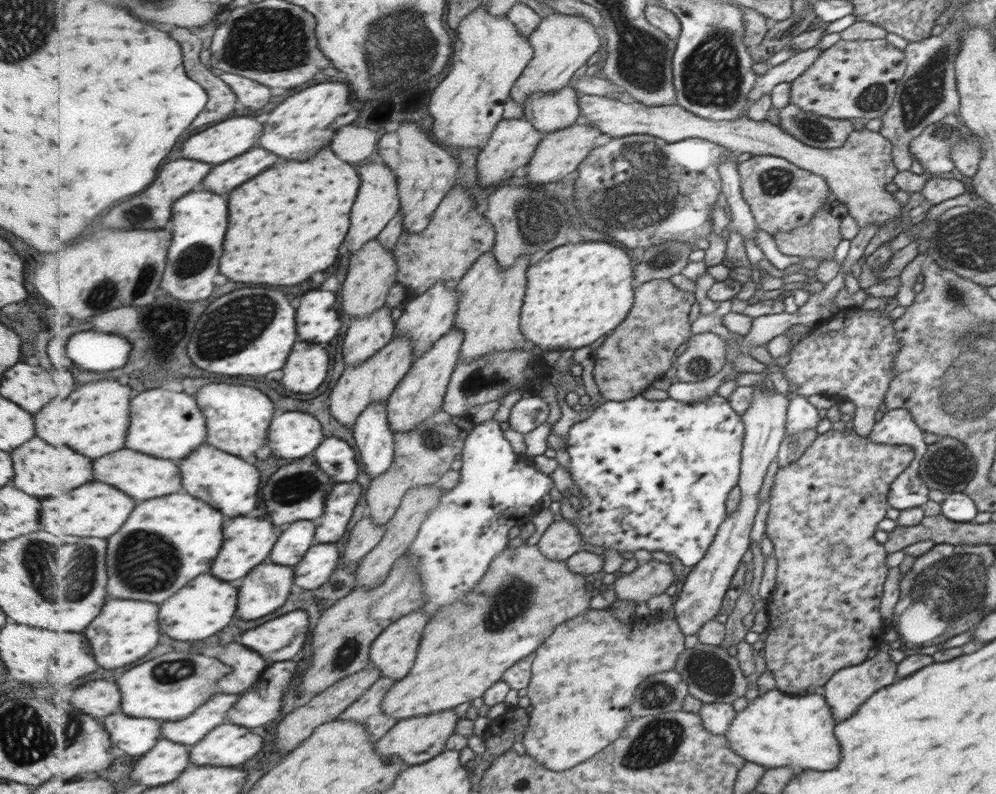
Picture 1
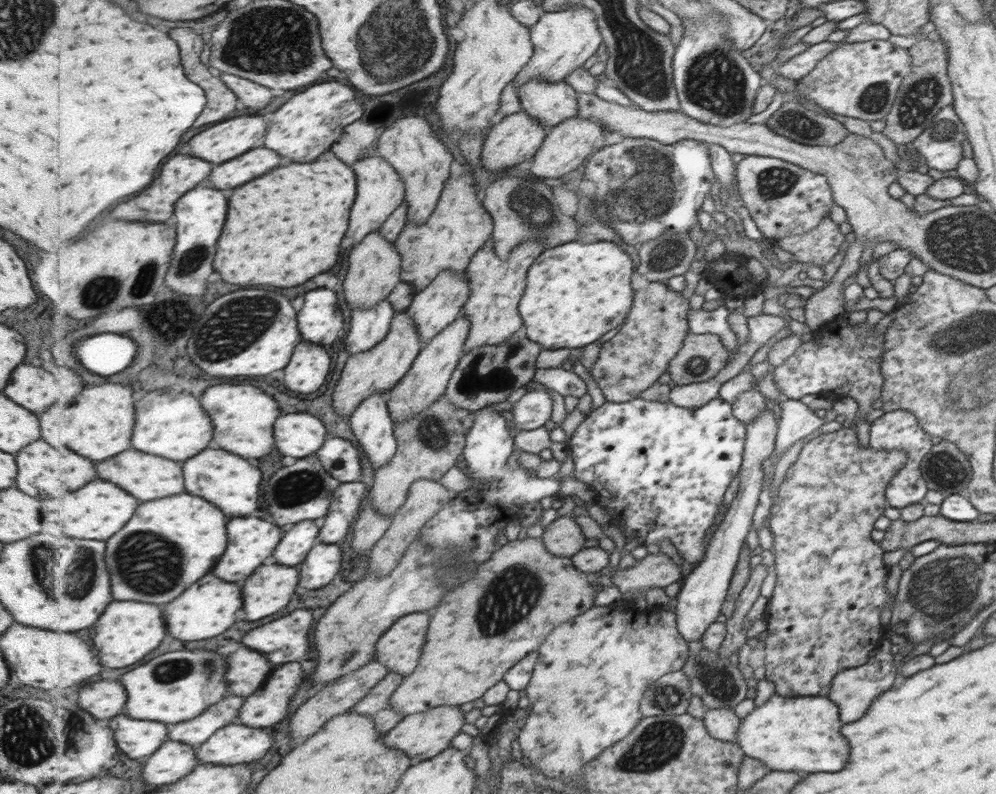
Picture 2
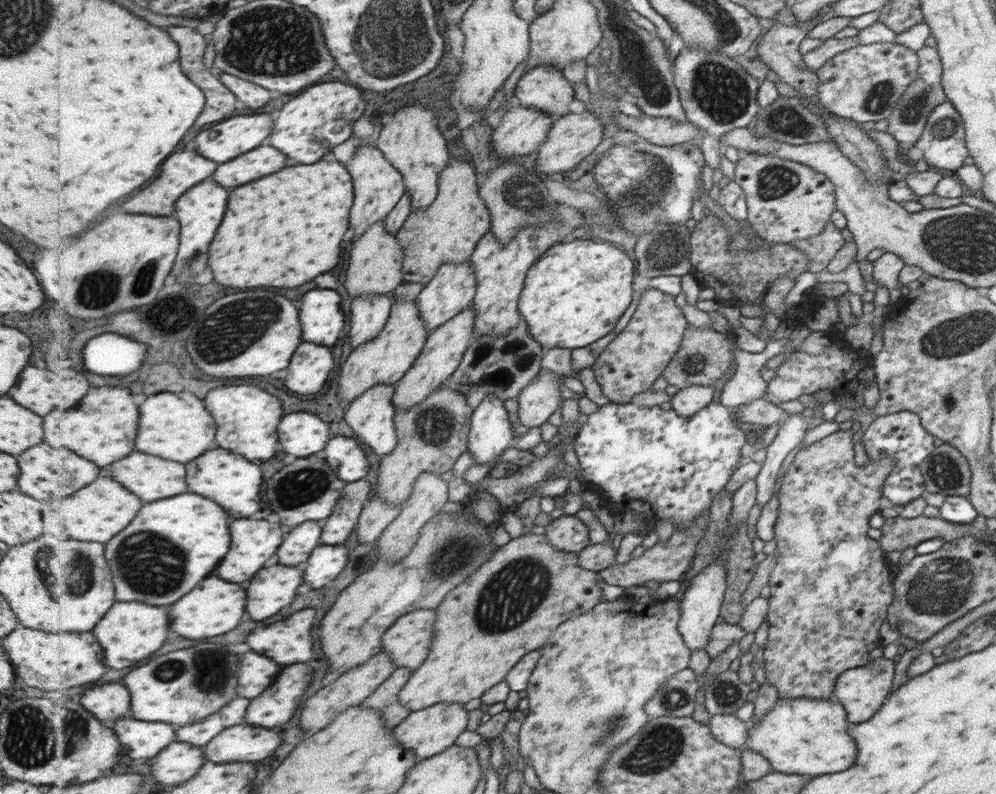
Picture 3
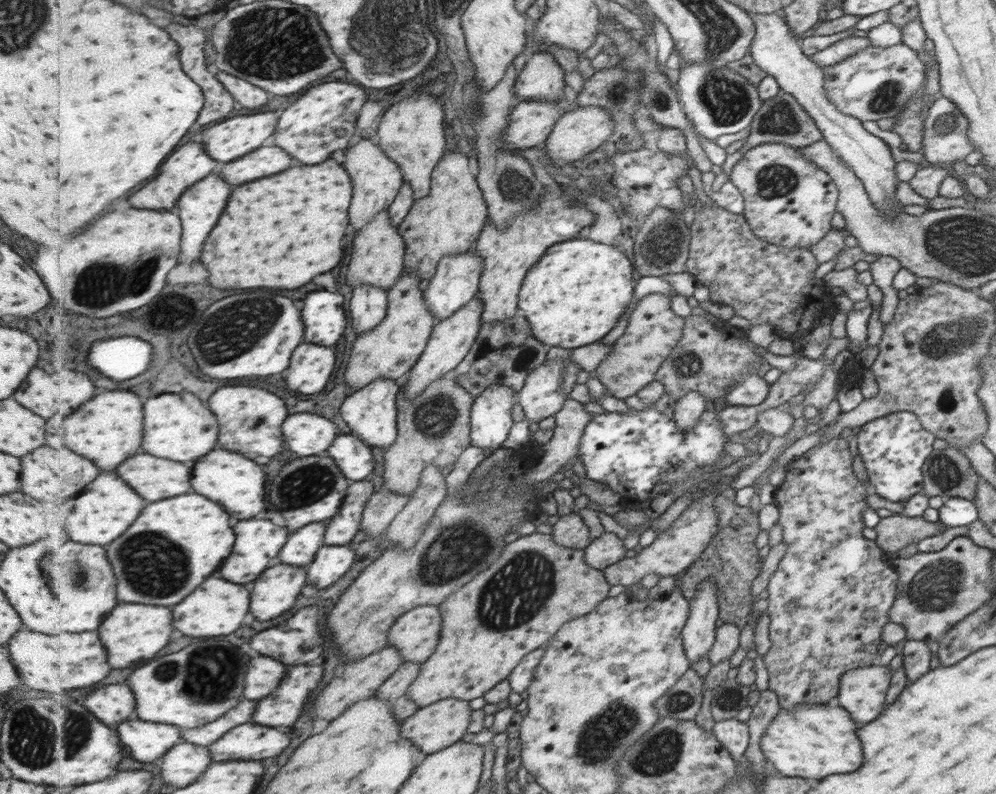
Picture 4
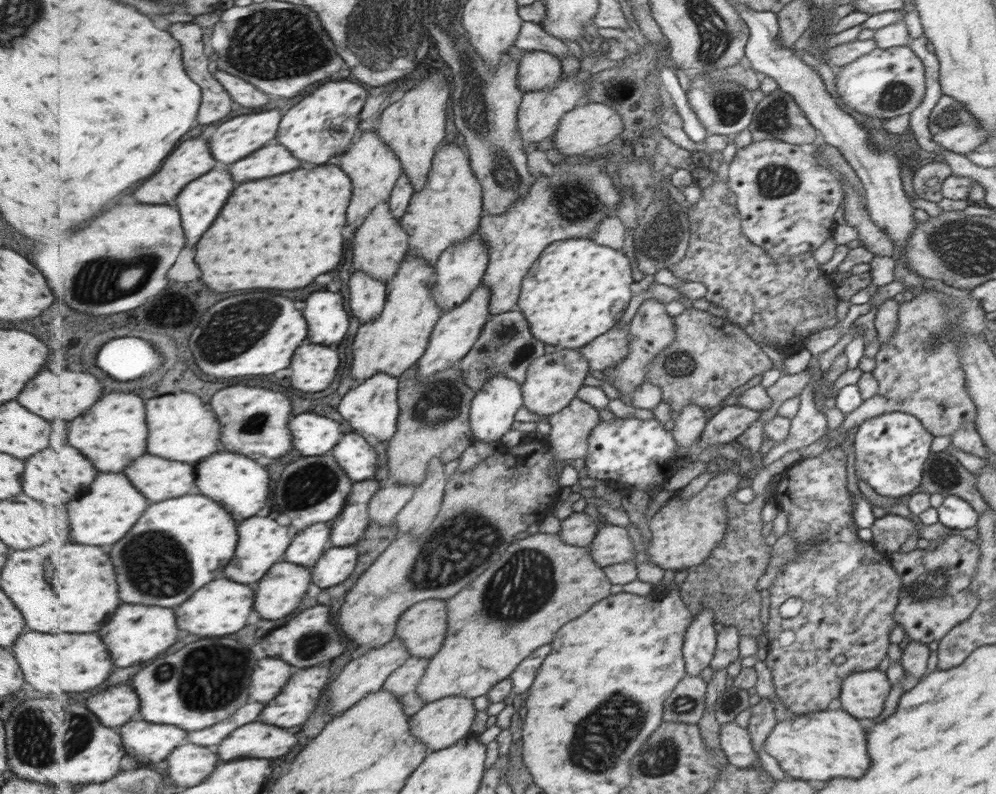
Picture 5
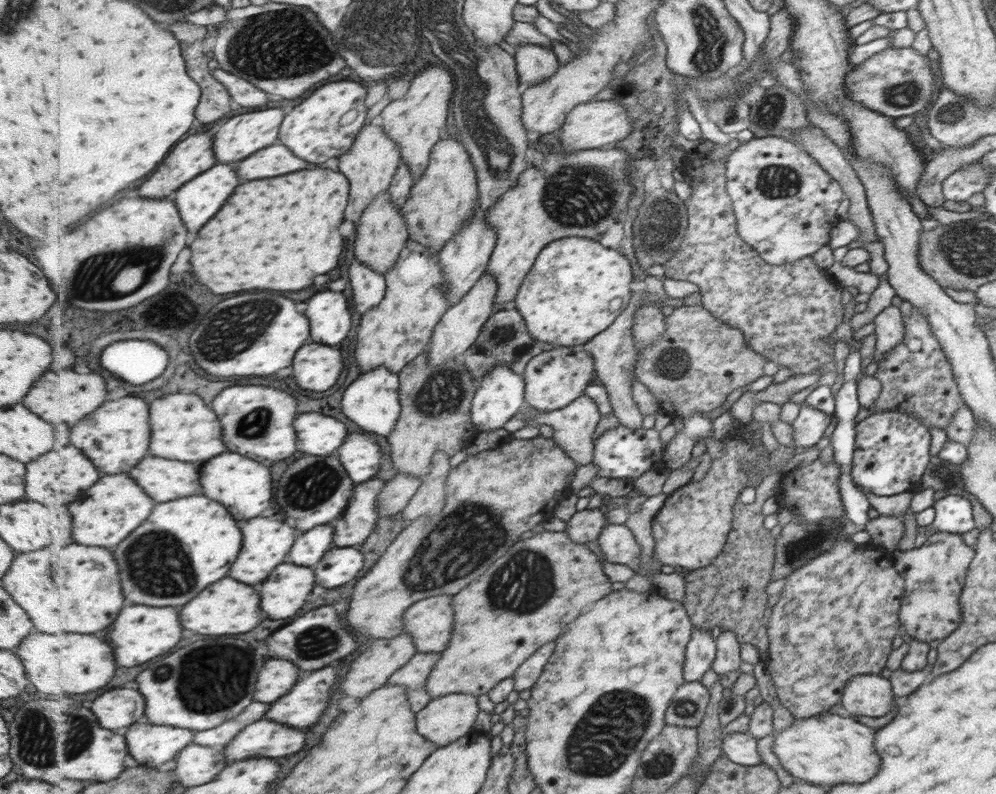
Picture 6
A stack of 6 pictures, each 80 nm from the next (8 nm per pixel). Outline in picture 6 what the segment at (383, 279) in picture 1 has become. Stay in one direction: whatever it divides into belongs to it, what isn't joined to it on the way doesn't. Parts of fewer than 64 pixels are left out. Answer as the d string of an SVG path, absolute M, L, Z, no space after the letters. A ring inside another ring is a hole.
M389 192L378 194L363 214L363 222L357 228L357 260L365 262L369 268L373 268L377 274L386 275L395 268L402 250L406 248L410 238L410 230L402 210L395 207Z

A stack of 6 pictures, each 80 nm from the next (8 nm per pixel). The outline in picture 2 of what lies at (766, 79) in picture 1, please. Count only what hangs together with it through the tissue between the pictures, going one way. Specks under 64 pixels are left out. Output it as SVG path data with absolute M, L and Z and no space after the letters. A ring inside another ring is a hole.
M825 40L814 45L809 45L805 51L792 56L784 63L776 64L775 71L779 76L796 82L799 78L811 72L819 60L827 56L833 48L843 42L845 40L838 43Z

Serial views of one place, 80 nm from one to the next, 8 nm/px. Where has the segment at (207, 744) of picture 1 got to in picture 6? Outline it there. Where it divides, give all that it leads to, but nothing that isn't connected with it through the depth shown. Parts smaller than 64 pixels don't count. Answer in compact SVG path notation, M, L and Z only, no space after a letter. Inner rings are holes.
M259 720L243 730L233 744L227 746L225 754L231 760L245 760L245 758L281 758L301 752L307 746L305 732L297 728L283 726L273 720Z

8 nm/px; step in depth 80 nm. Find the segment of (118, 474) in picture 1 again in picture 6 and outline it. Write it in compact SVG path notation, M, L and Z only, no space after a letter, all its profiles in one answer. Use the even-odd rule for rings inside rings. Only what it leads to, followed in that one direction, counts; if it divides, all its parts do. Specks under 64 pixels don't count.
M145 458L135 466L131 476L151 494L157 502L171 502L199 494L201 468L191 462L179 462L169 458Z

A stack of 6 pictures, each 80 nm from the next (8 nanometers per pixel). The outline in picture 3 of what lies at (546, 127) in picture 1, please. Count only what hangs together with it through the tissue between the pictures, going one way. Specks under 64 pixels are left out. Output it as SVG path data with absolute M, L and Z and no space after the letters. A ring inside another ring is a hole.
M551 65L536 66L521 76L515 88L514 99L517 104L527 108L534 108L549 113L555 120L568 115L569 104L576 96L576 88L565 74L557 67Z

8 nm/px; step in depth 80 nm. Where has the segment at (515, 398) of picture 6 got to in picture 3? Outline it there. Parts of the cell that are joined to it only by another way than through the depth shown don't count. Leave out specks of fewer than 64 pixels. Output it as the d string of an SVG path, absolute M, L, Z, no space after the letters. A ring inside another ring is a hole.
M487 395L474 409L469 451L473 453L476 464L493 464L514 445L513 421L506 401L497 395Z

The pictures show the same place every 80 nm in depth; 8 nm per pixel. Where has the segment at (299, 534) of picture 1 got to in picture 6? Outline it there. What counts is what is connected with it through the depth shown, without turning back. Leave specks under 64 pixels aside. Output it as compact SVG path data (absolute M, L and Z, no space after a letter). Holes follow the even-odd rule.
M333 524L319 525L305 532L297 542L295 550L291 550L291 558L287 562L295 562L299 566L317 564L329 550L334 548L335 527Z

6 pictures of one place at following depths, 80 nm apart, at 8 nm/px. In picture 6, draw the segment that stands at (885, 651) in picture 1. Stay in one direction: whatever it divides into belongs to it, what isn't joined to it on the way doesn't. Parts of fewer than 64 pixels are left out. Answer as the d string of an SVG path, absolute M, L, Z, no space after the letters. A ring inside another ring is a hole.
M859 674L846 682L841 706L851 717L879 718L891 710L891 686L877 674Z

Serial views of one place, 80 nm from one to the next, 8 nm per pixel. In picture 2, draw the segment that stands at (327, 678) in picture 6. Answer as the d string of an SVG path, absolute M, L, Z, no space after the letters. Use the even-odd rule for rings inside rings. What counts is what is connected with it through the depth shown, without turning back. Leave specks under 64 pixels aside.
M299 662L279 666L269 678L267 686L247 698L241 710L243 724L255 728L269 728L283 722L289 716L289 702L299 692L303 680L305 670Z

